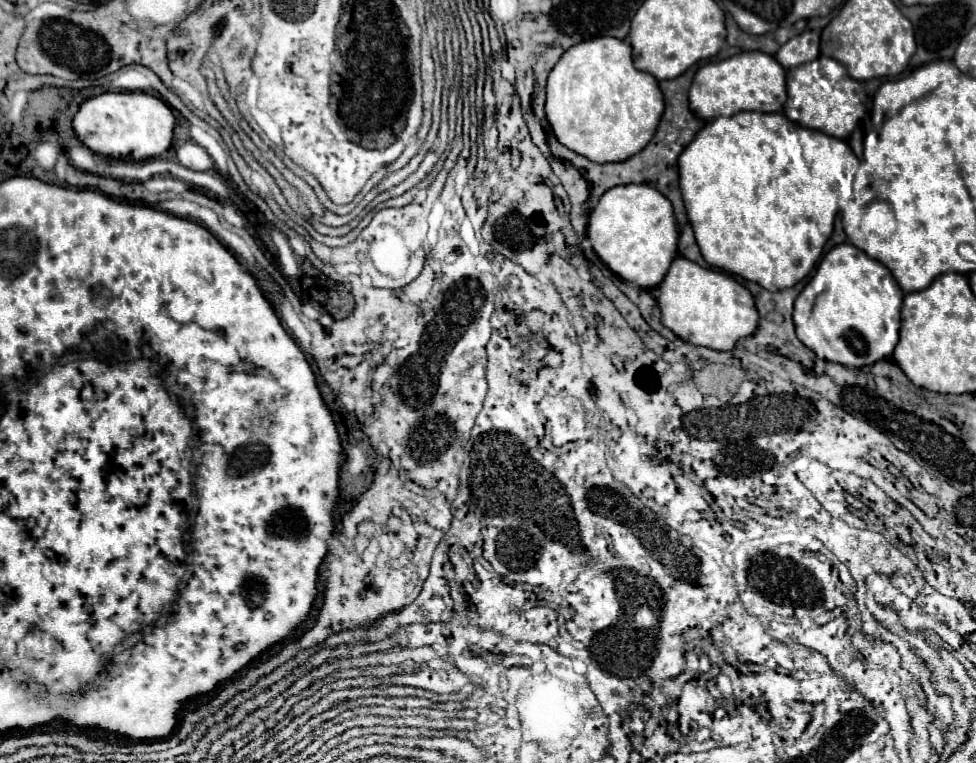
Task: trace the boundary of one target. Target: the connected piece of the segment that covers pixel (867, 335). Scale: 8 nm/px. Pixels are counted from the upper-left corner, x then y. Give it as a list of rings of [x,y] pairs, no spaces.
[[[840,243],[826,253],[794,301],[796,335],[820,359],[850,367],[874,365],[876,361],[890,359],[898,343],[902,299],[904,291],[888,267],[852,243]]]

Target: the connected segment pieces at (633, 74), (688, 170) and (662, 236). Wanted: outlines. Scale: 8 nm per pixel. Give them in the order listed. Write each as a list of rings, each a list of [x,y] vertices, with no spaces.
[[[598,37],[570,47],[546,85],[546,117],[556,139],[594,163],[614,163],[640,153],[652,139],[664,99],[658,81],[632,65],[632,47],[614,37]]]
[[[740,111],[740,113],[732,115],[732,117],[718,117],[718,119],[714,119],[712,123],[708,123],[696,135],[696,139],[684,149],[684,153],[678,159],[680,189],[682,189],[682,197],[684,197],[684,205],[686,205],[686,211],[688,211],[688,219],[692,223],[698,247],[702,251],[702,257],[712,267],[728,271],[728,273],[734,273],[734,275],[740,275],[740,277],[744,277],[748,281],[754,281],[754,283],[762,285],[768,291],[780,291],[780,289],[788,289],[788,287],[796,285],[798,281],[802,281],[814,269],[818,257],[822,255],[824,243],[832,235],[835,219],[837,217],[841,219],[842,215],[836,215],[838,209],[840,209],[840,205],[838,205],[838,201],[840,201],[840,187],[846,187],[846,199],[850,199],[852,197],[848,193],[850,191],[850,181],[852,181],[858,165],[860,165],[860,161],[854,157],[852,149],[844,141],[840,141],[836,137],[830,137],[830,135],[824,135],[822,131],[808,129],[808,127],[802,127],[798,123],[792,123],[782,113]]]
[[[646,183],[612,187],[612,191],[606,191],[594,207],[594,215],[590,215],[588,239],[598,257],[614,273],[638,287],[654,289],[662,283],[676,257],[678,225],[672,213],[672,203]]]

